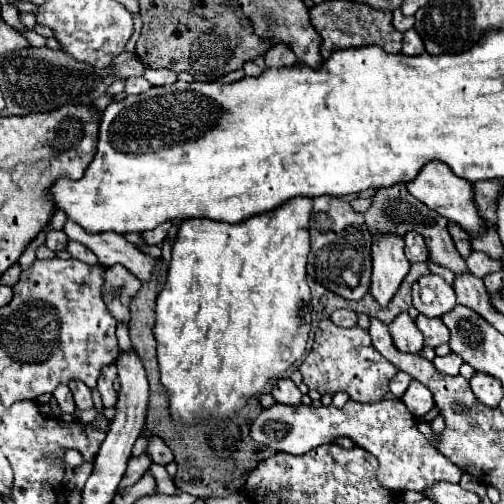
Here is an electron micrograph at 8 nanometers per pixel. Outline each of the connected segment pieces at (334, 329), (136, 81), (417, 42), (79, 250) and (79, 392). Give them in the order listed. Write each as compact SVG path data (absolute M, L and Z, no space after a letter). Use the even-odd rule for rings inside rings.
M332 320L320 322L312 350L298 370L310 390L318 390L320 394L330 396L344 390L352 400L358 402L380 402L388 394L388 382L398 372L394 366L390 366L388 360L382 360L382 356L378 356L378 350L372 346L366 330L362 330L360 326L342 330Z
M138 76L138 78L130 78L128 82L126 82L126 94L142 94L142 92L146 92L148 88L150 88L152 84L146 80L146 78L142 78L142 76Z
M408 30L404 32L404 46L402 46L402 54L406 56L418 56L424 52L424 44L422 38L418 36L416 30Z
M68 242L68 252L72 254L72 258L78 258L86 264L98 264L98 258L94 256L94 252L90 252L84 244L80 242Z
M70 380L68 386L70 386L72 394L74 394L76 410L90 410L92 408L92 392L90 392L90 388L80 380Z

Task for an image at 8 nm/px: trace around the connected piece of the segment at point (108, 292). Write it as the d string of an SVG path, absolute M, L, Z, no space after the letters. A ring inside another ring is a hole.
M114 264L104 270L102 300L106 302L106 308L116 318L116 322L128 324L130 302L138 294L140 286L142 286L142 282L122 264Z

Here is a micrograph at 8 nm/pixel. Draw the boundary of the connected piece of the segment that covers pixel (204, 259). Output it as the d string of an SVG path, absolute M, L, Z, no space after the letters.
M296 196L270 212L238 224L210 218L188 218L180 224L166 286L156 300L154 326L160 378L170 394L170 410L178 428L194 424L198 418L224 420L232 416L250 396L260 396L270 378L282 376L304 354L312 314L306 282L306 258L310 252L306 226L310 212L312 198Z

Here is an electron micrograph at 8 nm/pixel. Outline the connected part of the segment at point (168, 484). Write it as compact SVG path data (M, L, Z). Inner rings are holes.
M153 463L153 466L150 466L149 470L153 474L157 482L156 484L157 492L167 495L177 494L177 490L174 483L172 482L172 478L167 473L164 466Z

